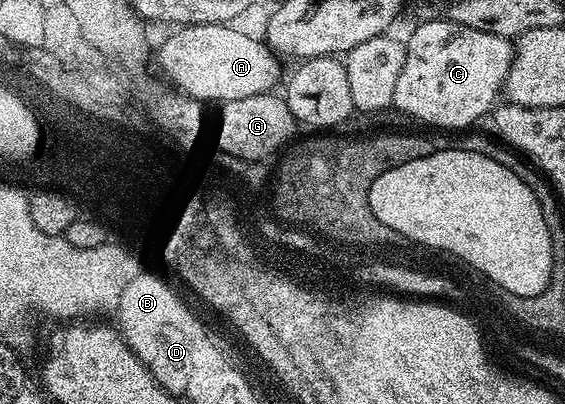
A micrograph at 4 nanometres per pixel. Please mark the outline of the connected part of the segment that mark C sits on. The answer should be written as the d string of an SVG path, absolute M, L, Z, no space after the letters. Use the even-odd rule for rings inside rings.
M440 18L440 20L427 20L424 24L419 24L415 28L415 33L411 37L406 37L405 47L405 66L401 66L401 74L397 78L397 90L393 90L392 105L397 109L400 108L407 116L412 116L415 120L420 120L423 124L432 124L435 128L463 128L459 130L467 130L470 124L475 124L483 115L490 113L496 107L497 101L503 92L503 84L507 80L507 75L511 69L511 63L515 60L515 50L512 41L506 36L498 36L497 34L485 34L481 30L469 30L469 26L461 26L455 24L452 20Z

